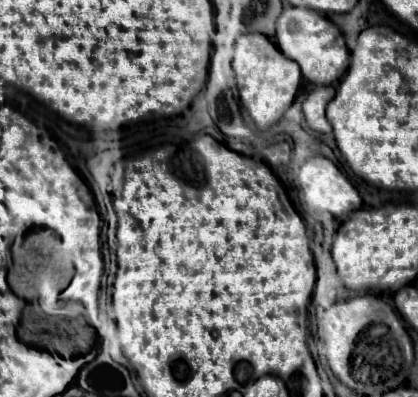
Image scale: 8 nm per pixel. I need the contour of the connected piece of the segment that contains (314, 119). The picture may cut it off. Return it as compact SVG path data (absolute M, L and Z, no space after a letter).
M316 86L308 98L304 100L302 104L302 110L304 110L304 116L306 116L306 124L316 130L316 132L322 132L322 134L330 134L332 132L332 126L330 122L326 120L326 106L328 102L334 98L336 90L334 86Z

